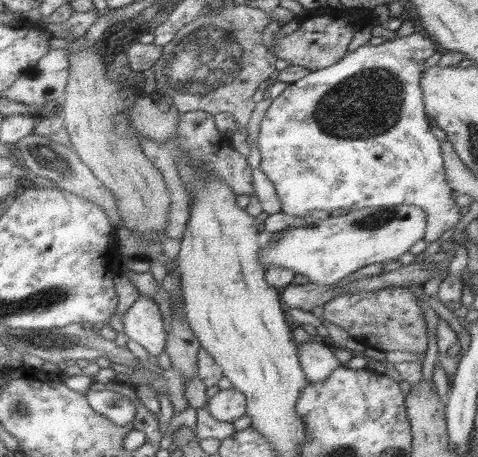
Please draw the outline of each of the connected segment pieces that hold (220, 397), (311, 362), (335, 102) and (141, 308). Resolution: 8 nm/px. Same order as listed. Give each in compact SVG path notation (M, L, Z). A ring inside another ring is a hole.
M230 387L219 390L214 397L209 399L206 409L216 420L233 423L247 414L247 398L243 392Z
M318 342L299 345L298 358L308 382L320 382L342 363L336 358L333 348Z
M422 31L413 32L409 36L397 37L392 41L373 45L360 46L356 51L344 55L336 64L324 70L310 71L304 78L289 83L288 87L278 95L268 107L264 118L261 120L257 146L261 152L259 169L272 181L282 204L282 213L293 217L306 217L312 211L325 211L335 214L369 207L396 207L402 204L418 206L426 212L426 233L424 241L430 244L440 238L446 231L457 226L460 222L460 209L453 200L453 190L450 188L445 177L441 142L430 129L429 119L425 113L423 90L420 86L423 74L424 62L437 52L437 42L427 33Z
M139 295L122 318L123 333L142 345L149 355L157 358L167 345L168 334L162 326L160 307L151 298Z

